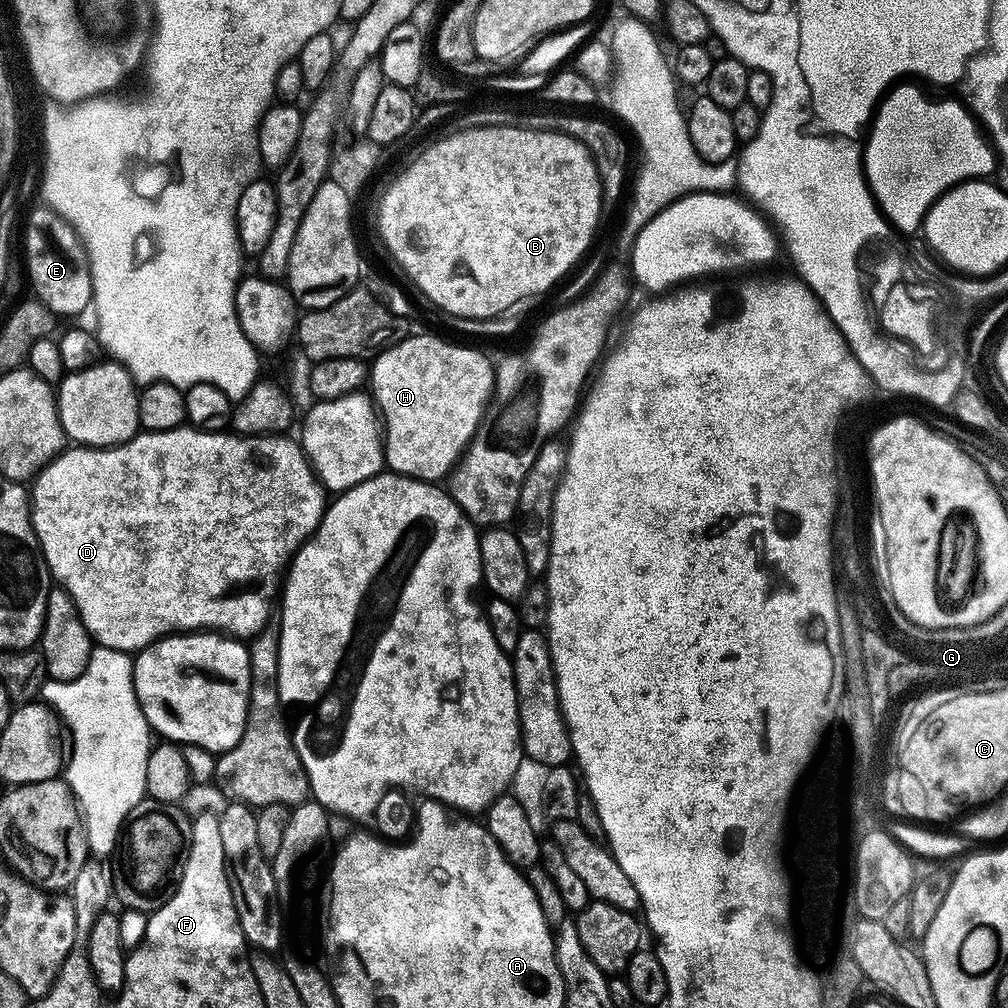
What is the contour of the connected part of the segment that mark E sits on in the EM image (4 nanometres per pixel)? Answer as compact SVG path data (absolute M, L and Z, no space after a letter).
M36 206L32 213L28 216L28 229L24 232L24 256L28 259L28 280L32 283L35 299L40 303L47 306L51 312L56 313L57 317L64 318L64 316L76 316L79 312L89 311L92 303L92 271L88 265L88 255L84 252L84 243L80 241L80 236L76 231L69 226L68 223L61 218L57 212L53 212L51 208L47 206Z

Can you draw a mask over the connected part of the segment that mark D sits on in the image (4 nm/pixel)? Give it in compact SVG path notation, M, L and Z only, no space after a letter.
M181 426L179 428L171 428L170 430L162 430L161 432L146 432L141 430L137 432L133 440L127 440L125 444L115 444L112 448L89 448L87 446L65 447L59 456L53 458L41 472L36 473L30 484L30 503L32 505L32 525L34 526L34 534L40 543L40 552L48 564L48 571L51 572L53 581L70 594L70 598L74 602L74 606L78 610L78 614L82 618L86 630L99 647L135 654L139 652L140 649L145 648L147 644L152 644L156 640L163 640L164 637L169 634L187 634L197 630L215 630L217 633L227 634L233 638L251 638L259 634L259 632L266 627L269 623L268 615L270 615L271 612L273 615L274 612L274 601L278 596L278 585L281 583L282 573L287 569L296 551L298 551L301 546L307 542L308 537L316 531L316 527L318 527L320 520L324 517L326 507L326 499L324 500L324 496L326 497L326 489L324 485L320 483L313 465L309 464L307 456L304 455L303 447L301 447L295 439L292 441L290 437L291 435L288 434L242 436L232 430L204 432L200 428L193 428L191 426Z

